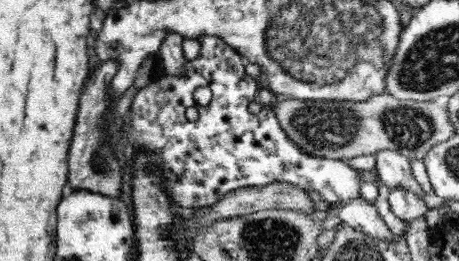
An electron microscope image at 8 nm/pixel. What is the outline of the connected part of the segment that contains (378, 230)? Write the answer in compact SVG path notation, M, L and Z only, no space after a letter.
M360 198L348 201L345 205L330 206L331 215L337 215L343 224L366 234L369 237L391 242L393 232L389 230L387 223L383 222L374 204Z

